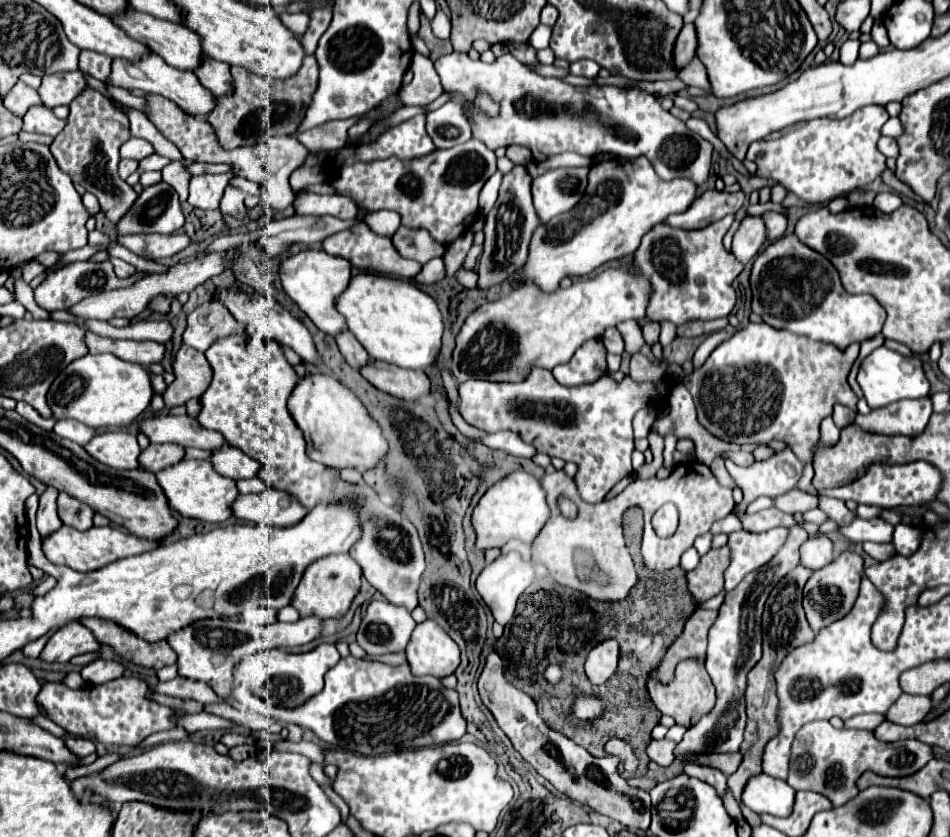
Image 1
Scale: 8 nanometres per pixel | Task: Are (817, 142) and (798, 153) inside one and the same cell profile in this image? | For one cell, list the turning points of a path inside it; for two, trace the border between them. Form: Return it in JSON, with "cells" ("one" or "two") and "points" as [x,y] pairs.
{"cells":"one","points":[[808,149]]}

